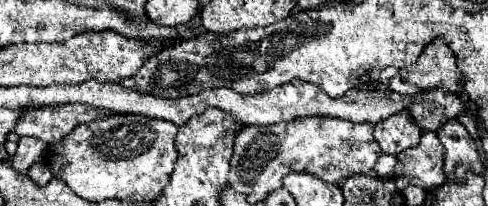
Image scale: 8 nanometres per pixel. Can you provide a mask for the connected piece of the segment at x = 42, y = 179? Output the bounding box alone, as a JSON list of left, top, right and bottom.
[28,162,52,186]

